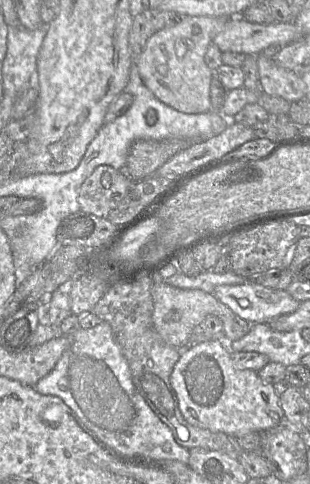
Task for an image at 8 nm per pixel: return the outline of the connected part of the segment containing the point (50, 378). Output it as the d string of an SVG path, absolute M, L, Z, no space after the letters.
M101 321L95 327L80 328L66 336L69 347L34 389L39 394L62 399L101 444L124 462L151 467L165 461L188 465L189 450L177 444L171 429L158 418L133 385L129 364L110 324Z

